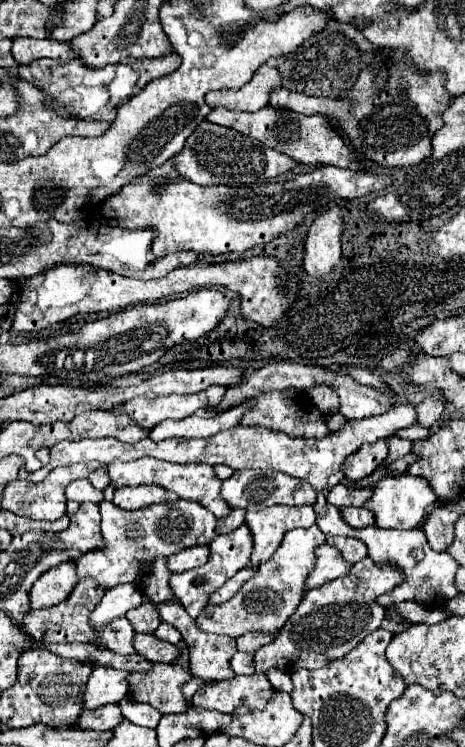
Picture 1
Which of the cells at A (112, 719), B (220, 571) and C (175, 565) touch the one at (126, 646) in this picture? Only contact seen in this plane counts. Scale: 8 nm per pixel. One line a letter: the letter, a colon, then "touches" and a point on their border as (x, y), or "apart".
A: apart
B: apart
C: apart

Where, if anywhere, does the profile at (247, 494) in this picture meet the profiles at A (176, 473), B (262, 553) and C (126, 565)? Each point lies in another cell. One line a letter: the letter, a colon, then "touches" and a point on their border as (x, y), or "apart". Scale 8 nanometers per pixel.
A: touches (222, 496)
B: touches (280, 504)
C: touches (240, 508)

